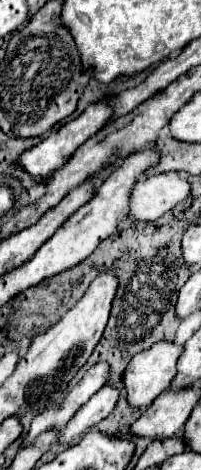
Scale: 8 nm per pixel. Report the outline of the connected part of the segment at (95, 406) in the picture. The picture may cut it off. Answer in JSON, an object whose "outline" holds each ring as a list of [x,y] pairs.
{"outline":[[[109,384],[103,386],[95,394],[95,398],[91,398],[91,402],[83,404],[79,408],[79,412],[75,414],[75,418],[71,418],[71,422],[67,422],[67,426],[65,426],[59,442],[73,442],[79,436],[83,436],[87,430],[91,430],[99,420],[107,418],[113,412],[119,396],[121,396],[119,388],[109,386]]]}

